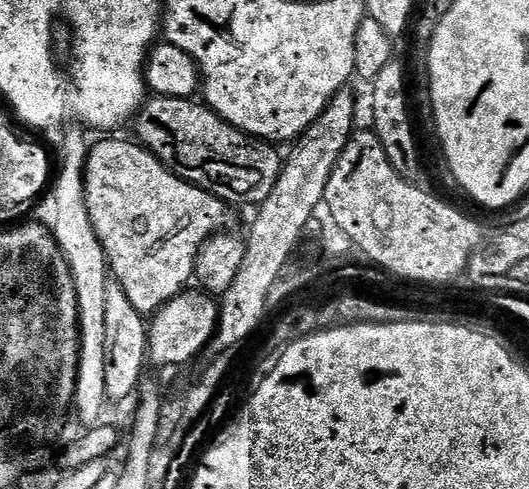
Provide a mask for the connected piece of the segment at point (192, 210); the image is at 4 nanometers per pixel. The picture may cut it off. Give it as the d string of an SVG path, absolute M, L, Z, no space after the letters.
M102 140L98 145L96 143L89 149L89 156L86 162L86 204L88 214L91 216L92 226L98 235L99 241L102 243L106 252L106 262L109 271L112 273L113 279L117 280L123 287L124 293L128 296L128 301L132 302L132 306L143 314L154 314L159 308L165 306L179 292L183 291L191 283L194 276L194 264L197 262L199 248L215 233L221 233L227 226L226 210L228 204L222 200L218 200L214 196L210 196L204 189L198 188L194 184L190 184L186 180L182 180L176 174L172 173L142 144L130 140Z

